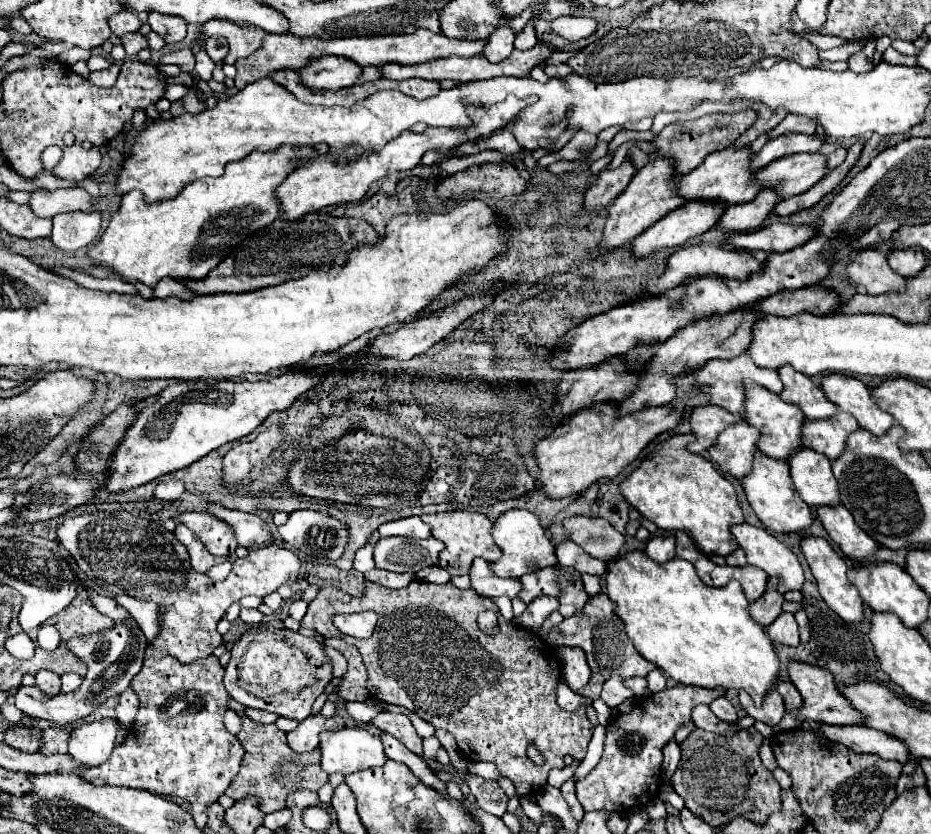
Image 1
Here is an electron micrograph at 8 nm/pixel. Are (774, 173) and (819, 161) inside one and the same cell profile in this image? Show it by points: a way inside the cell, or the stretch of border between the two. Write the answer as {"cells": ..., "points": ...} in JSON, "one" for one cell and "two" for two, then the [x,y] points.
{"cells":"one","points":[[787,172]]}

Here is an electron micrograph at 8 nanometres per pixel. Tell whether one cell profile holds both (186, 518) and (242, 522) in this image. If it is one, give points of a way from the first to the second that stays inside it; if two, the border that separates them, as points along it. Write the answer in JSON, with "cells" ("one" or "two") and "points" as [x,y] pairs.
{"cells":"two","points":[[207,512],[208,515],[215,516],[215,518],[222,520],[222,523],[226,523],[230,527],[230,531],[233,531],[234,539],[237,542]]}

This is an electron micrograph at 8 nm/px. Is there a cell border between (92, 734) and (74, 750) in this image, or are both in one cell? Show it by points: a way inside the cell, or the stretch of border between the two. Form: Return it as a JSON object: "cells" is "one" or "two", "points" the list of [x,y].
{"cells":"one","points":[[84,744]]}

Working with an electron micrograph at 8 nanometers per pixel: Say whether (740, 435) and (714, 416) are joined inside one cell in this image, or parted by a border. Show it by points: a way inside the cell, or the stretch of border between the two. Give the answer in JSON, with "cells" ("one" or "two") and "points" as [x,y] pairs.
{"cells":"two","points":[[709,451],[709,448],[712,448],[717,443],[717,438],[721,435],[721,432],[734,427],[734,425],[744,423],[744,421]]}

